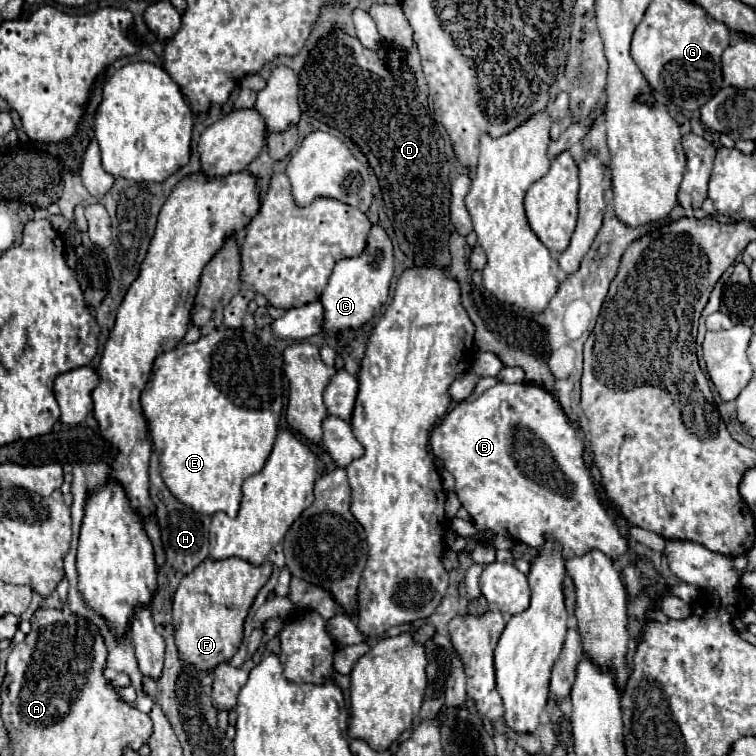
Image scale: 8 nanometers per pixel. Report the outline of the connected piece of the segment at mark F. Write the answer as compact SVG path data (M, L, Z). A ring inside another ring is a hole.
M241 558L203 560L191 574L187 574L173 598L173 628L179 658L199 666L199 670L213 672L215 666L229 662L243 640L243 622L249 608L271 576L271 564L253 566Z

